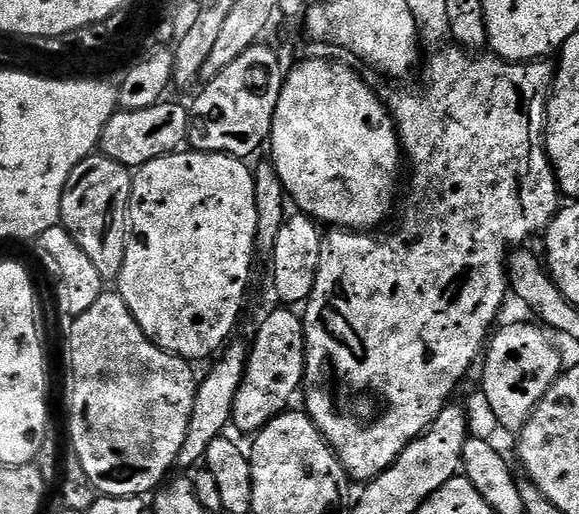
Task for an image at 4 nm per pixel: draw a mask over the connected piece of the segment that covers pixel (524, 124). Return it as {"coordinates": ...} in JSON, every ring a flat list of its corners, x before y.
{"coordinates":[[442,45,442,46,439,46,439,47,438,47,438,48,440,48,440,49,439,49,439,51,438,51,438,52,436,52,436,53,435,53,435,55,434,55,434,56,432,56,432,57,431,57,431,59,430,59,430,60,428,60,428,61,427,61,427,63,426,63,426,60,425,60,425,63,424,63,424,71,425,71,425,67,426,67,426,76,424,76,424,77,423,77,423,79,422,79,422,88,420,88,420,89,419,89,419,91,398,91,398,92,396,92,396,93,395,93,395,95,394,95,394,96,392,96,392,97,391,97,391,99,388,99,388,106,389,106,389,108,390,108,390,114,391,114,391,115,393,115,393,117,394,117,394,121,395,121,395,124,396,124,396,126,397,126,397,129,398,129,398,139,399,139,399,140,400,140,400,142,401,142,401,143,402,143,402,149,403,149,403,152,404,152,404,155,405,155,405,158,406,158,406,159,407,159,407,160,408,160,408,175,411,175,411,179,410,179,410,188,408,188,408,189,407,189,407,191,406,191,406,188,405,188,405,191,404,191,404,199,405,199,405,195,406,195,406,204,404,204,404,205,403,205,403,207,402,207,402,220,400,220,400,221,399,221,399,223,398,223,398,231,394,231,394,232,392,232,392,233,391,233,391,235,386,235,386,236,384,236,384,237,383,237,383,239,377,239,377,237,376,237,376,236,374,236,374,235,377,235,377,234,374,234,374,233,367,233,367,232,364,232,364,231,351,231,351,230,349,230,349,229,330,229,330,230,327,230,327,231,326,231,326,232,325,232,325,235,324,235,324,238,323,238,323,241,322,241,322,248,321,248,321,249,320,249,320,261,319,261,319,269,318,269,318,272,317,272,317,273,316,273,316,279,315,279,315,287,314,287,314,288,313,288,313,289,312,289,312,291,311,291,311,295,310,295,310,298,309,298,309,299,307,299,307,300,306,300,306,302,305,302,305,304,304,304,304,322,305,322,305,324,306,324,306,378,305,378,305,380,304,380,304,396,305,396,305,395,306,395,306,404,304,404,304,410,305,410,305,412,306,412,306,414,307,414,307,415,309,415,309,417,310,417,310,419,311,419,311,420,313,420,313,422,314,422,314,423,315,423,315,424,316,424,316,426,318,426,318,428,319,428,319,429,320,429,320,431,321,431,321,433,322,433,322,435,323,435,323,436,324,436,324,438,325,438,325,439,326,439,326,440,328,440,328,442,329,442,329,443,330,443,330,447,331,447,331,448,332,448,332,450,334,450,334,452,336,452,336,453,337,453,337,454,338,454,338,459,339,459,339,460,341,460,341,462,342,462,342,464,343,464,343,465,344,465,344,469,345,469,345,470,346,470,346,472,348,472,348,473,349,473,349,475,350,475,350,478,351,478,351,480,354,480,354,481,359,481,359,480,358,480,358,479,362,479,362,480,361,480,361,481,369,481,369,480,371,480,371,479,375,479,375,478,376,478,376,477,377,477,377,475,378,475,378,474,379,474,379,473,380,473,380,472,381,472,381,471,387,471,387,470,388,470,388,468,390,468,390,466,392,466,392,465,393,465,393,463,394,463,394,462,395,462,395,461,396,461,396,457,400,457,400,453,404,453,404,449,405,449,405,448,406,448,406,447,407,447,407,445,409,445,409,443,411,443,411,442,412,442,412,441,413,441,413,440,414,440,414,439,418,439,418,438,419,438,419,437,420,437,420,436,422,436,422,434,424,434,424,432,425,432,425,431,427,431,427,429,428,429,428,428,430,428,430,427,431,427,431,426,432,426,432,424,434,424,434,419,435,419,435,417,437,417,437,415,438,415,438,414,439,414,439,413,441,413,441,412,442,412,442,411,443,411,443,409,445,409,445,407,447,407,447,405,448,405,448,404,449,404,449,403,450,403,450,402,451,402,451,399,450,399,450,394,452,394,452,393,453,393,453,391,454,391,454,390,456,390,456,389,457,389,457,387,458,387,458,382,460,382,460,381,461,381,461,379,462,379,462,378,464,378,464,377,465,377,465,375,466,375,466,370,468,370,468,369,469,369,469,367,470,367,470,366,472,366,472,365,473,365,473,363,474,363,474,358,476,358,476,357,477,357,477,355,478,355,478,354,479,354,479,355,478,355,478,358,479,358,479,356,481,356,481,355,482,355,482,354,483,354,483,351,484,351,484,344,485,344,485,343,486,343,486,342,487,342,487,339,488,339,488,332,487,332,487,333,486,333,486,330,488,330,488,329,489,329,489,327,490,327,490,326,492,326,492,327,491,327,491,328,493,328,493,327,494,327,494,326,495,326,495,323,494,323,494,318,496,318,496,317,497,317,497,315,498,315,498,310,500,310,500,309,501,309,501,307,502,307,502,302,504,302,504,301,505,301,505,299,506,299,506,295,507,295,507,296,508,296,508,252,509,252,509,251,510,251,510,250,511,250,511,249,514,249,514,248,517,248,517,247,518,247,518,246,519,246,519,245,522,245,522,244,525,244,525,243,522,243,522,242,524,242,524,241,525,241,525,239,530,239,530,238,532,238,532,237,533,237,533,235,534,235,534,234,536,234,536,233,537,233,537,231,538,231,538,234,539,234,539,233,542,233,542,232,545,232,545,230,546,230,546,226,548,226,548,224,549,224,549,223,550,223,550,222,552,222,552,220,553,220,553,219,554,219,554,217,555,217,555,215,557,215,557,214,558,214,558,212,559,212,559,210,560,210,560,202,559,202,559,203,558,203,558,199,559,199,559,200,560,200,560,192,559,192,559,189,558,189,558,178,557,178,557,177,555,177,555,176,554,176,554,166,553,166,553,165,552,165,552,164,551,164,551,163,550,163,550,158,549,158,549,157,548,157,548,153,547,153,547,152,546,152,546,106,547,106,547,105,548,105,548,101,549,101,549,100,550,100,550,89,551,89,551,87,553,87,553,86,554,86,554,72,555,72,555,70,556,70,556,67,555,67,555,64,554,64,554,63,553,63,553,62,550,62,550,61,547,61,547,60,546,60,546,59,536,59,536,60,534,60,534,62,533,62,533,63,509,63,509,61,507,61,507,60,506,60,506,59,499,59,499,58,498,58,498,56,497,56,497,55,495,55,495,54,493,54,493,53,482,53,482,54,479,54,479,55,478,55,478,56,477,56,477,57,475,57,475,56,474,56,474,55,473,55,473,54,471,54,471,52,468,52,468,51,463,51,463,50,462,50,462,48,461,48,461,47,459,47,459,46,457,46,457,45,449,45,449,46,450,46,450,47,444,47,444,46,448,46,448,45]]}

